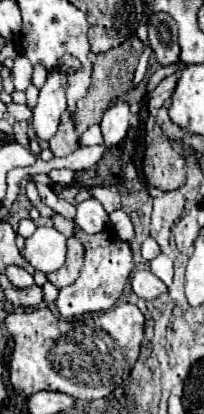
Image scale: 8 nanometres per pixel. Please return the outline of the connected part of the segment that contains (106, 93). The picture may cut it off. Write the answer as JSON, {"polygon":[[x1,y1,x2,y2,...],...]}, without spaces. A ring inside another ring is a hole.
{"polygon":[[132,36,128,38,124,44,108,50,108,52,102,52,96,56,94,60,94,74,92,74,92,86,86,94,86,98,82,98,78,104,76,104,76,112,74,116,68,120,70,122,70,128,76,130,76,136,80,138,80,134,92,126,92,124,98,124,100,118,102,118,102,112,104,108,118,96,122,96,124,92,128,92,132,88,132,78,134,78,134,70,138,66,138,58,140,54,144,52,144,44,138,36]]}

